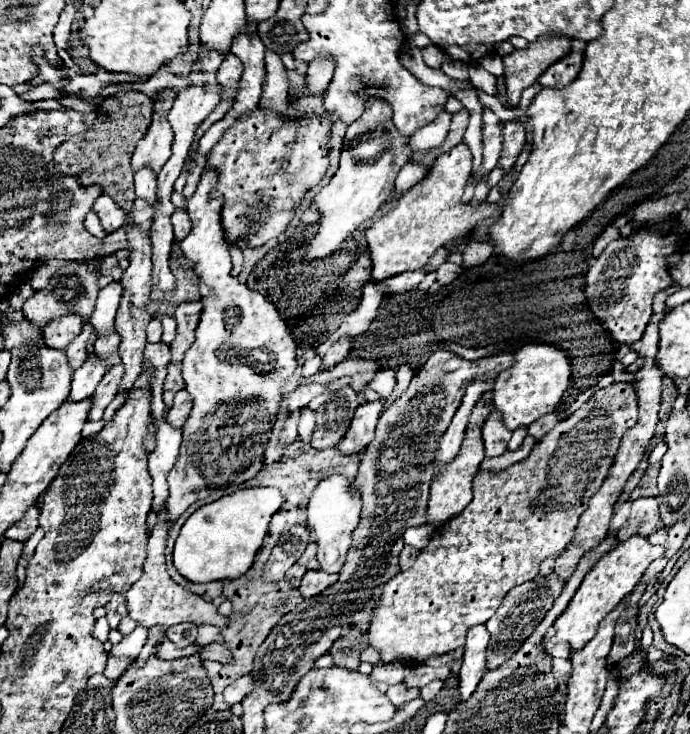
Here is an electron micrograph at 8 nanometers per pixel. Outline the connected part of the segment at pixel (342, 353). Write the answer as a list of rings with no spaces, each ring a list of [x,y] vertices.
[[[340,338],[340,340],[338,340],[338,342],[324,354],[324,358],[322,358],[322,366],[324,366],[324,368],[332,368],[332,366],[336,366],[336,364],[342,362],[344,358],[348,358],[350,350],[352,350],[352,340],[350,340],[350,338]]]

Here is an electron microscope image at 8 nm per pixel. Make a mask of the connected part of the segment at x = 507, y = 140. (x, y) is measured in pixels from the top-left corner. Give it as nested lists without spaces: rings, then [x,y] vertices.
[[[506,122],[502,136],[504,136],[504,148],[502,148],[498,164],[506,172],[510,166],[514,166],[518,154],[522,152],[522,148],[526,144],[526,128],[520,122]]]

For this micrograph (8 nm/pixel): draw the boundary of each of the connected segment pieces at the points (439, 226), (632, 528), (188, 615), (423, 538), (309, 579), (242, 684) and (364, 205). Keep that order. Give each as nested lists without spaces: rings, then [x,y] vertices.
[[[462,142],[452,150],[440,154],[428,174],[400,196],[398,206],[366,230],[374,280],[382,280],[406,270],[420,270],[440,246],[454,242],[458,236],[468,236],[480,220],[500,216],[498,204],[488,204],[484,200],[472,206],[470,202],[462,202],[464,184],[471,171],[472,154],[470,148]]]
[[[646,496],[636,498],[632,502],[630,518],[624,522],[622,530],[618,530],[618,540],[626,540],[632,534],[650,536],[660,524],[658,524],[658,496]]]
[[[150,536],[144,572],[142,572],[140,580],[126,592],[130,616],[146,628],[150,628],[154,624],[168,628],[168,626],[180,624],[180,622],[194,622],[197,626],[210,624],[224,628],[228,624],[228,616],[220,615],[212,602],[205,601],[201,596],[184,590],[182,586],[176,586],[176,582],[168,576],[166,560],[158,560],[158,558],[164,558],[162,550],[166,550],[166,538],[164,536]]]
[[[432,526],[408,528],[408,530],[404,532],[402,540],[404,540],[404,544],[406,544],[406,546],[412,546],[412,548],[420,550],[420,548],[424,548],[424,546],[428,544],[428,540],[430,540],[430,536],[432,536],[432,532],[434,532],[434,528],[432,528]]]
[[[316,570],[316,572],[306,572],[302,576],[302,582],[298,586],[300,594],[304,598],[310,598],[310,596],[316,596],[318,592],[324,592],[324,588],[328,588],[330,584],[334,584],[338,580],[336,574],[328,574],[328,572],[322,572],[322,570]]]
[[[242,676],[236,682],[232,682],[230,686],[226,686],[226,690],[222,692],[226,704],[236,704],[240,702],[248,692],[252,690],[252,676]]]
[[[372,98],[366,104],[364,114],[348,126],[348,132],[344,136],[340,166],[336,174],[332,176],[330,184],[326,184],[318,194],[312,198],[310,208],[316,208],[320,212],[318,220],[318,232],[308,242],[304,262],[316,262],[324,260],[326,256],[340,250],[342,242],[376,210],[390,198],[394,190],[394,180],[404,166],[404,162],[410,158],[408,150],[408,138],[402,136],[396,126],[392,124],[392,108],[388,102],[380,98]]]

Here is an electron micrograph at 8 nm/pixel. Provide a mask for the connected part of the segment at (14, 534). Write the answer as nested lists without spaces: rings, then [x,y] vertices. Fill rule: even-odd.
[[[38,502],[34,506],[30,506],[24,514],[24,518],[16,524],[12,524],[8,530],[6,530],[6,538],[12,538],[12,540],[26,540],[36,528],[38,528],[38,516],[40,516],[40,508],[38,508]]]

